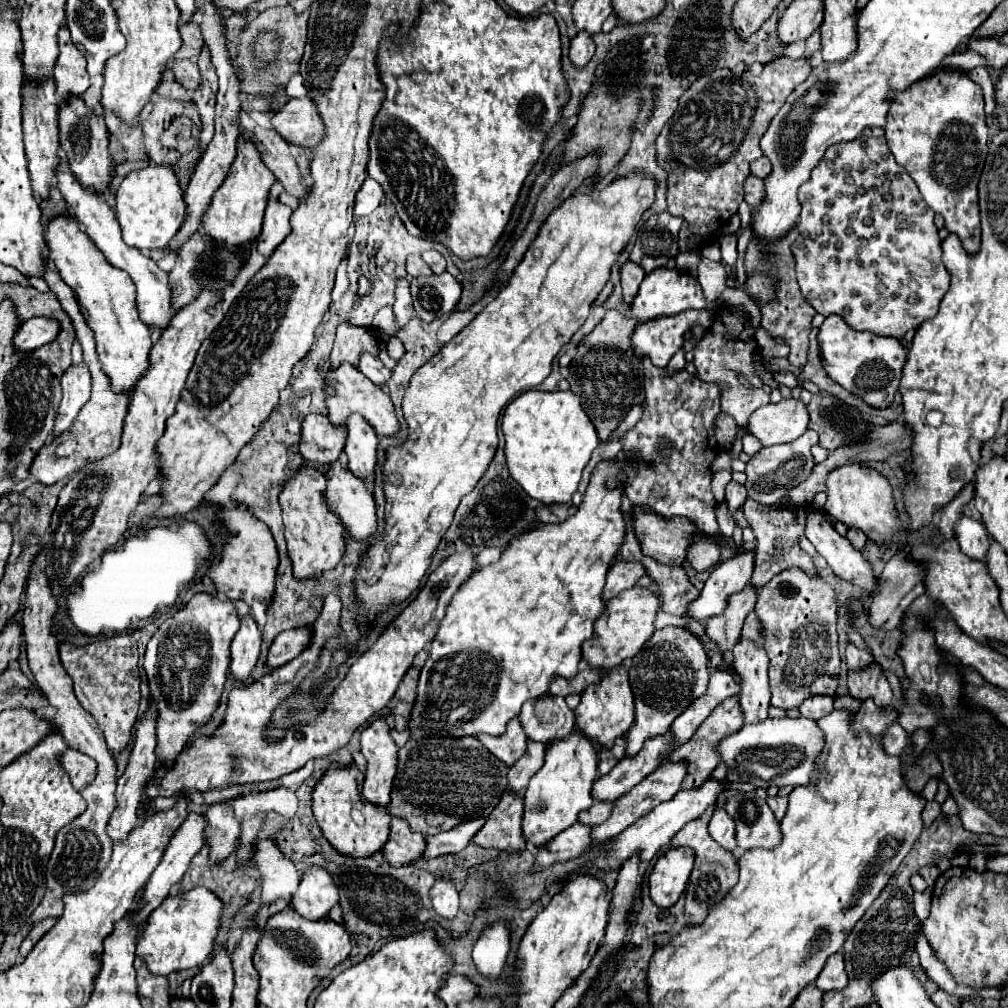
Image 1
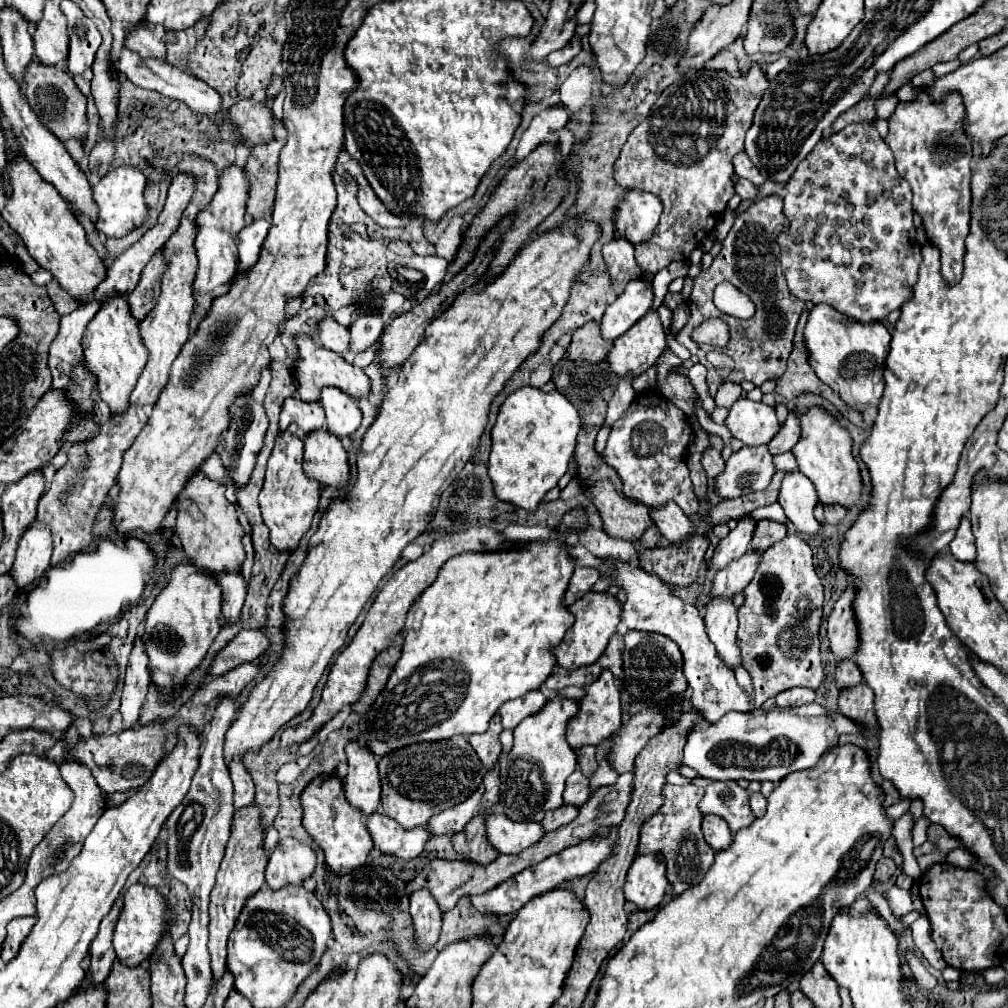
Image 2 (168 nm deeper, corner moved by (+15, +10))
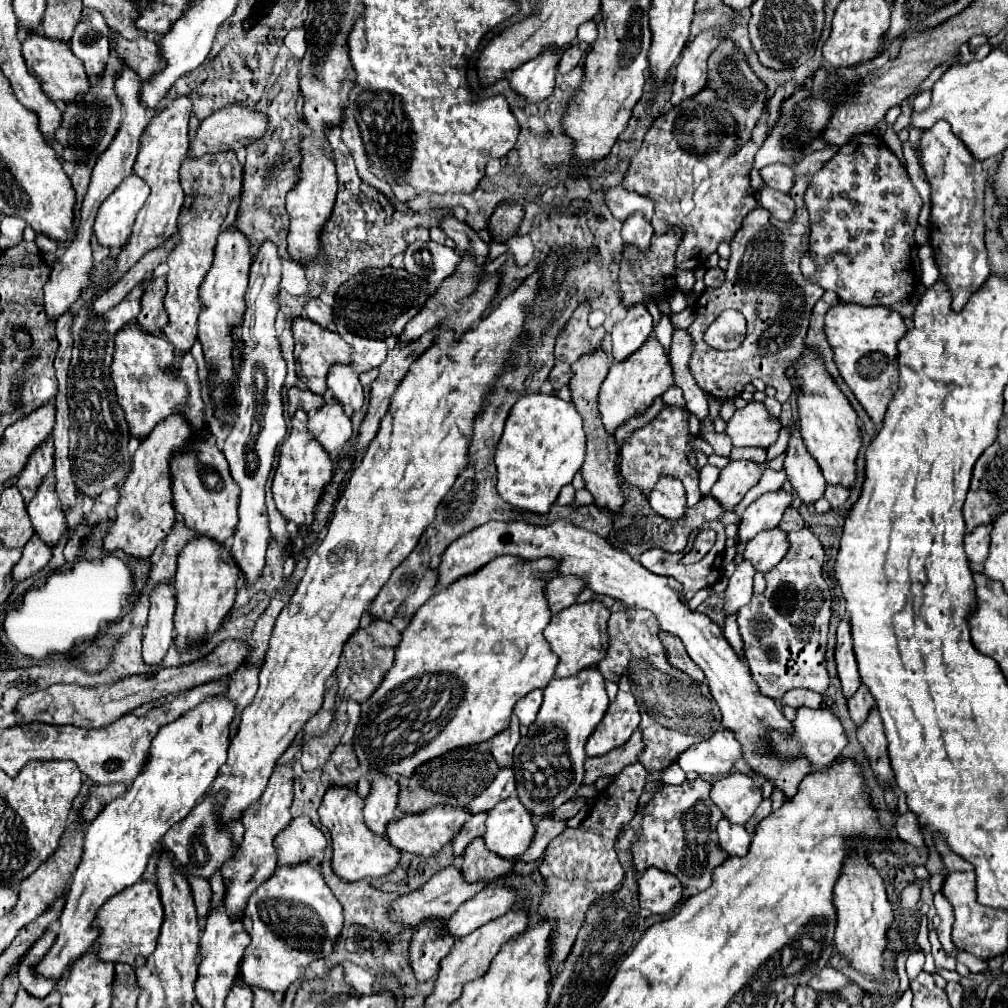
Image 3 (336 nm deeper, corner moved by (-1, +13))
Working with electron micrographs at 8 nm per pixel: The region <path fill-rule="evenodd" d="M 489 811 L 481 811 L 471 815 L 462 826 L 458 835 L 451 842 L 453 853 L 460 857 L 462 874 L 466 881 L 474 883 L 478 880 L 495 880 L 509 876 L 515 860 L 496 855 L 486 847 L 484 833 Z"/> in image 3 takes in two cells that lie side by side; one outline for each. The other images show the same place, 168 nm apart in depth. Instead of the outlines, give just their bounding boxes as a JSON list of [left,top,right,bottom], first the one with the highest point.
[[451,811,489,857],[460,837,515,881]]

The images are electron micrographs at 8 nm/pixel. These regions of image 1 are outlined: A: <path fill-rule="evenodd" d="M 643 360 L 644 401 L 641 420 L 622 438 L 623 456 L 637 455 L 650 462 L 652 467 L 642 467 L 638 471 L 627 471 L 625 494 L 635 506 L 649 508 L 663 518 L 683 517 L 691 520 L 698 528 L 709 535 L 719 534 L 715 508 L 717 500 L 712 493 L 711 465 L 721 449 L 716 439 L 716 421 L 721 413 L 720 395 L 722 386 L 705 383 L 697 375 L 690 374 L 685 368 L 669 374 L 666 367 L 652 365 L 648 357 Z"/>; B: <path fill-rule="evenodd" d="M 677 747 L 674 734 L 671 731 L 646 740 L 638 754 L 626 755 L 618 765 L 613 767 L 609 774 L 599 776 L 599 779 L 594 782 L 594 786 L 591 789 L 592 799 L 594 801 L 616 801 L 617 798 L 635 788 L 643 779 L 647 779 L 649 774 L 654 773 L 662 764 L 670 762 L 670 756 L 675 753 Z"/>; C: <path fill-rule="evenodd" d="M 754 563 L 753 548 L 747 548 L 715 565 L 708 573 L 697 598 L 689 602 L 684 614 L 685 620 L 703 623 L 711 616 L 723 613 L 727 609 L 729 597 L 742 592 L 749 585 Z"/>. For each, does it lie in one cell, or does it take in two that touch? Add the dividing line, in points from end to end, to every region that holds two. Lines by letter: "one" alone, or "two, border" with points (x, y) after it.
A: one
B: one
C: one

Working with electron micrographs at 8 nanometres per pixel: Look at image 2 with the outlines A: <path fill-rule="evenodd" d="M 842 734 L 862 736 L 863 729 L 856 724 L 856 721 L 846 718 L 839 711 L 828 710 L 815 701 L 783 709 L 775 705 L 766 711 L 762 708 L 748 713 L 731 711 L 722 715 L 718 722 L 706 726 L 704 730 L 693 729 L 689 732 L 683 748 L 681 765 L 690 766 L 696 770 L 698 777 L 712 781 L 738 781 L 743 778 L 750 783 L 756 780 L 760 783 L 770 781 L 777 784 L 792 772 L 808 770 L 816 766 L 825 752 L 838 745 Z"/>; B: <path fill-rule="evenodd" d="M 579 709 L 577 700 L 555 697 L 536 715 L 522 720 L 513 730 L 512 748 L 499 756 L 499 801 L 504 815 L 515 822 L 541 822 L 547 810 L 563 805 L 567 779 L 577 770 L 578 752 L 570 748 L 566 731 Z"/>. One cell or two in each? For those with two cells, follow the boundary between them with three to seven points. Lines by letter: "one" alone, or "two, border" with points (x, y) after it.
A: one
B: one

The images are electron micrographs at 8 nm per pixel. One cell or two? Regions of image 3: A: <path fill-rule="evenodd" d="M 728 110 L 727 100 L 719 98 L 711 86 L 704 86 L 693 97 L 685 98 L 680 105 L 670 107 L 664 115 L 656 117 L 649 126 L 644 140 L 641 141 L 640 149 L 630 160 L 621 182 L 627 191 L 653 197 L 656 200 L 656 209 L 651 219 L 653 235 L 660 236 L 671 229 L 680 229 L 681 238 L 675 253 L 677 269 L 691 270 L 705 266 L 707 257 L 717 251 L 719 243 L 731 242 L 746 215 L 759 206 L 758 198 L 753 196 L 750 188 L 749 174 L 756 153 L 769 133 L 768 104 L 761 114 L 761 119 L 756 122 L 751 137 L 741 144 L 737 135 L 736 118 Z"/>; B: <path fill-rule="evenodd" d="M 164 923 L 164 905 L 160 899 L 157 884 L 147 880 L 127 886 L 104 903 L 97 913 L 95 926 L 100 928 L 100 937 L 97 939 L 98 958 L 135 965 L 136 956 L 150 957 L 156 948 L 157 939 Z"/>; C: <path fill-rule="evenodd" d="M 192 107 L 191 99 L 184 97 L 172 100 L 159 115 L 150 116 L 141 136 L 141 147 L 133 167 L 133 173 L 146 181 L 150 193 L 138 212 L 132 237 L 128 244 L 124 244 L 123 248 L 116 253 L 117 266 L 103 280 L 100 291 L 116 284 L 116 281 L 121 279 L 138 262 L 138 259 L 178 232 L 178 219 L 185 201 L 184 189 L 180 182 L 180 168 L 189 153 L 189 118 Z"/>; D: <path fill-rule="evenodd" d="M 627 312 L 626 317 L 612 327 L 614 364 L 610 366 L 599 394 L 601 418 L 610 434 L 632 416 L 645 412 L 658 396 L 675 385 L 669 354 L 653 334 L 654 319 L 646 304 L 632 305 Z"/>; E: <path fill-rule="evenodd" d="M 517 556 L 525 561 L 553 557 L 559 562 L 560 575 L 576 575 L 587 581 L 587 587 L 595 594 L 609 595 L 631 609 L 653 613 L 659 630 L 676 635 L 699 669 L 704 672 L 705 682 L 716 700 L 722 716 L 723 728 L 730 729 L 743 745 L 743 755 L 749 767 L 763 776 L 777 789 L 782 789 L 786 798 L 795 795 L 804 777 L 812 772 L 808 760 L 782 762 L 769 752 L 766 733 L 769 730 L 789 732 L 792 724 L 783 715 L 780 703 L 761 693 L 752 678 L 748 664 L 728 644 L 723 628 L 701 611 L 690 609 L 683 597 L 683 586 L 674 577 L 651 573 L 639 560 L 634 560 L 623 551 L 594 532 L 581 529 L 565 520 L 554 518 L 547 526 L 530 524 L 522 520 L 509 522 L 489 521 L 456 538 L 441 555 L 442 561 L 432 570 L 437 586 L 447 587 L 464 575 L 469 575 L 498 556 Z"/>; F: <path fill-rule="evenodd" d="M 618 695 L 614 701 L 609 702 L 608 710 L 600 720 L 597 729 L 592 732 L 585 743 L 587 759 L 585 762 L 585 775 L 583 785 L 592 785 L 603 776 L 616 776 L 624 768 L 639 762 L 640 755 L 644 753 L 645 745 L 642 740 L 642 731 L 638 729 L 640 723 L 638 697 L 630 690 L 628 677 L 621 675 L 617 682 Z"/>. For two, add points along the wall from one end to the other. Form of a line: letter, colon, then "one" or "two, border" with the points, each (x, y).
A: one
B: one
C: one
D: two, border (652, 333), (626, 358), (614, 361)
E: one
F: two, border (637, 728), (631, 733), (624, 744), (615, 746), (604, 754), (587, 757)

